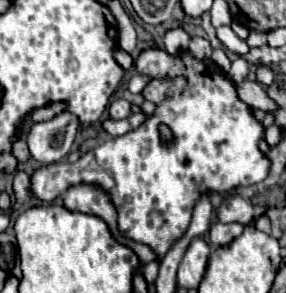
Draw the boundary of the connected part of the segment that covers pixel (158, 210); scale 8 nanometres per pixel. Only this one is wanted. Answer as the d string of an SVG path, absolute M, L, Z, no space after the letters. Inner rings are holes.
M146 49L140 53L136 65L140 73L154 77L142 91L146 99L156 103L152 117L138 129L90 149L76 163L60 161L36 169L30 177L30 193L42 203L50 203L70 185L96 183L110 193L118 211L118 229L122 235L150 245L158 259L162 259L170 245L188 229L192 207L202 191L228 191L240 185L254 185L268 175L270 161L258 149L258 141L264 137L262 125L250 115L250 107L236 97L232 81L212 61L196 61L188 53L168 55L160 49ZM160 123L170 127L172 139L160 135Z

